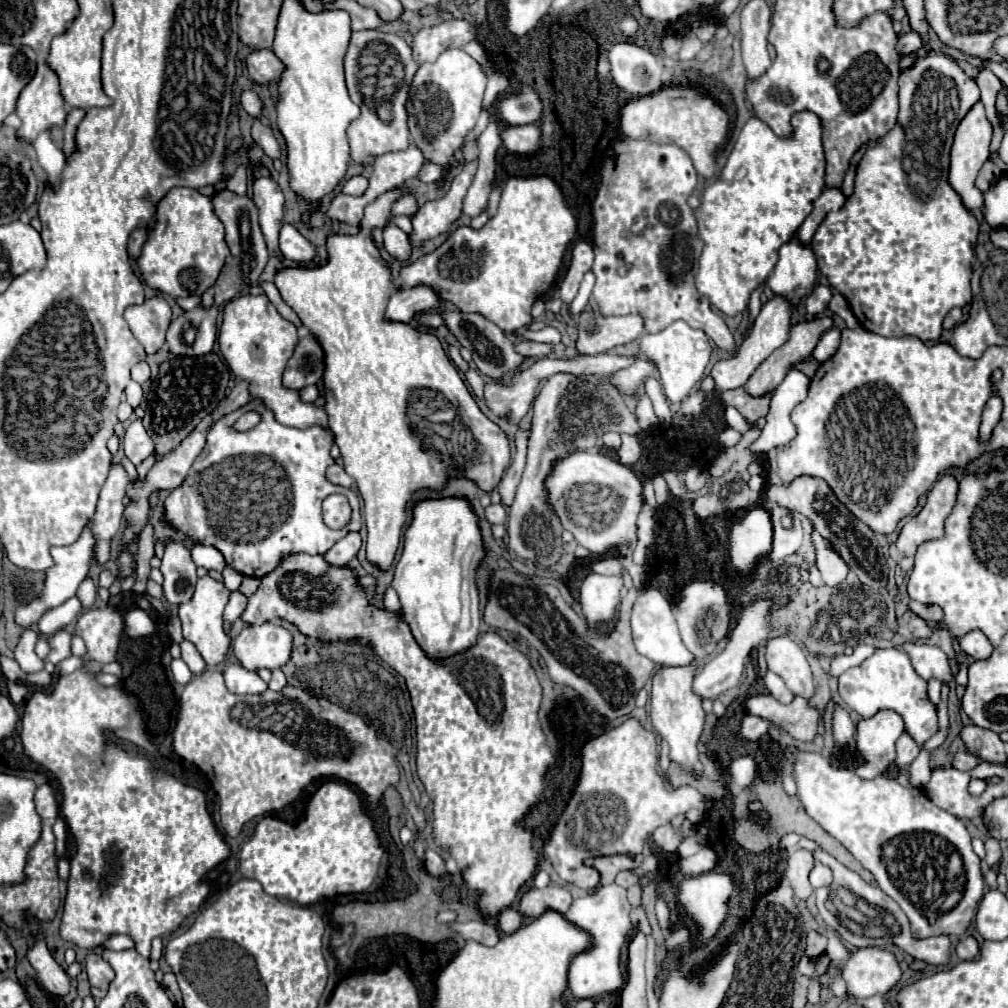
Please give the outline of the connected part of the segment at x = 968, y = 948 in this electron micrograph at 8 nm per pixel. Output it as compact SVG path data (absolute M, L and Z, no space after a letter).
M967 936L957 944L957 956L961 960L973 960L977 954L979 954L979 944L973 936Z

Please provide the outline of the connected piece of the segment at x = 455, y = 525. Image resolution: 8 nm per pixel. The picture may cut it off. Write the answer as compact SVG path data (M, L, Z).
M441 498L441 500L421 500L415 504L413 508L413 522L405 532L405 546L403 546L403 554L401 560L397 562L395 568L395 578L393 578L393 588L399 594L401 600L401 608L403 608L403 620L409 624L409 630L413 634L413 638L417 640L417 644L423 648L423 652L433 658L433 660L443 660L443 658L451 658L451 654L461 654L463 650L469 650L471 646L475 646L477 636L479 636L479 624L481 624L481 614L479 614L479 594L477 594L477 586L475 586L475 568L477 564L483 560L485 550L483 550L483 540L481 540L481 530L477 526L477 516L471 510L471 504L465 498Z

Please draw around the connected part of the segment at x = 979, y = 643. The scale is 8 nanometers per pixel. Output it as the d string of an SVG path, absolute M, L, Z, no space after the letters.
M973 630L973 632L965 634L963 638L959 638L959 644L961 644L963 652L969 654L973 660L985 660L991 656L991 650L993 650L991 642L979 630Z

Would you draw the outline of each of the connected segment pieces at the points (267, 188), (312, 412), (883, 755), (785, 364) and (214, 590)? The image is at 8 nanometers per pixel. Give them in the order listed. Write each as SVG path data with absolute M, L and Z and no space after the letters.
M257 178L253 182L253 200L259 208L259 226L267 248L283 260L279 250L279 230L283 226L283 192L273 178Z
M265 294L237 296L223 308L223 324L219 330L221 354L227 360L231 372L239 380L249 382L251 396L263 398L265 404L275 412L275 418L281 424L293 428L309 428L313 424L327 428L327 412L321 406L313 406L299 398L299 390L287 390L281 382L287 360L291 358L295 344L299 340L295 324L281 318L275 306L267 300Z
M881 710L869 720L857 724L855 750L863 758L853 770L859 778L877 778L889 770L895 760L895 742L903 734L903 718L893 710Z
M831 318L801 322L793 326L789 330L789 340L781 348L777 348L765 362L761 362L759 368L751 374L749 382L745 384L745 392L751 396L765 396L775 392L787 372L797 362L805 362L813 354L821 334L831 326Z
M203 576L197 582L193 598L187 604L179 606L179 618L183 622L183 636L185 640L195 644L195 648L201 652L207 666L217 666L225 658L227 648L229 648L229 636L223 632L223 608L229 602L229 594L231 592L221 582L215 582L211 576Z

